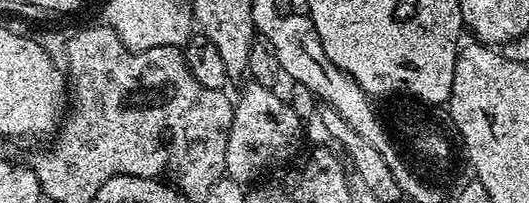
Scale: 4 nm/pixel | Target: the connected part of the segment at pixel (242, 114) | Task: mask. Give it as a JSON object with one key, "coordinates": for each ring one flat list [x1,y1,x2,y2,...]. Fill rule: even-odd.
{"coordinates":[[260,82,250,83,245,88,244,95,235,99,232,108,232,127,226,140,225,175,241,184,255,183,269,173,267,170,271,166,286,161,295,152,296,145,300,142,300,126,302,120,294,116,294,108,287,100,281,95,279,98]]}

